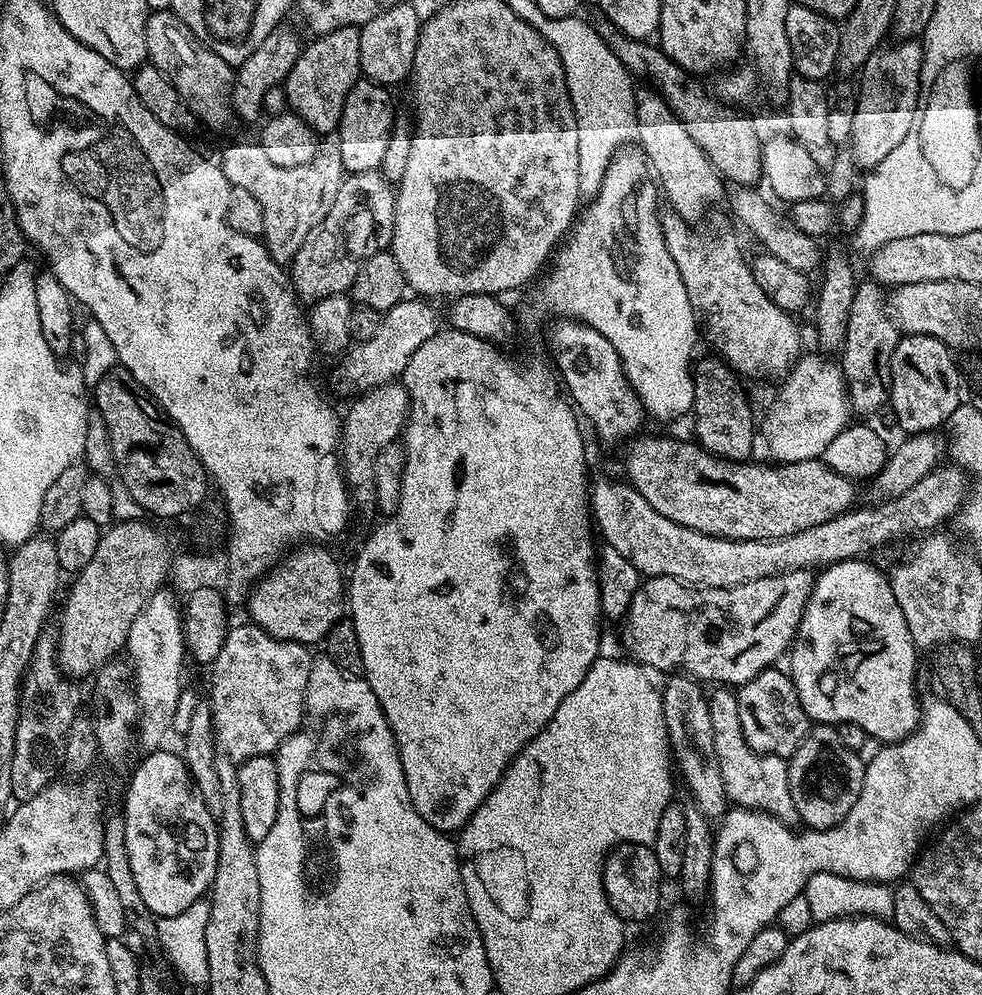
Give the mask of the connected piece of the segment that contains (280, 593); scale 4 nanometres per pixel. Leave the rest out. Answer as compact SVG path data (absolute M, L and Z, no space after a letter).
M304 542L272 564L270 571L252 585L246 597L251 623L279 640L313 646L319 645L329 630L345 619L346 572L324 548L327 547L316 542Z

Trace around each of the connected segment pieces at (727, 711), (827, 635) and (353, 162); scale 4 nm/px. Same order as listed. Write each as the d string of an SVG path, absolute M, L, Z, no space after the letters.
M728 686L717 687L715 691L708 696L710 722L714 725L714 754L718 754L718 770L722 770L722 786L726 786L729 801L741 808L777 816L783 824L795 825L798 817L794 798L790 798L787 759L755 752L742 734L742 717L738 714L736 692Z
M853 558L830 564L815 577L812 597L804 607L800 629L790 649L790 675L809 721L833 726L858 722L869 737L889 745L905 740L920 724L922 700L916 697L918 649L912 641L902 606L898 606L898 598L894 598L891 579L866 561Z
M367 78L357 80L346 94L346 106L338 129L340 148L338 154L344 163L345 173L375 172L379 169L386 146L390 142L394 115L392 116L392 96L383 84L376 84Z

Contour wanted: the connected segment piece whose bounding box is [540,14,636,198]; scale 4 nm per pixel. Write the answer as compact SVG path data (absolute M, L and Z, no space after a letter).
M579 15L570 18L546 18L540 16L540 32L554 46L558 58L564 67L564 78L568 87L568 97L572 99L572 109L578 122L578 182L580 195L584 198L595 196L606 178L606 170L617 152L633 139L636 126L636 93L634 80L624 68L618 57L612 53L610 46L599 36L597 29Z

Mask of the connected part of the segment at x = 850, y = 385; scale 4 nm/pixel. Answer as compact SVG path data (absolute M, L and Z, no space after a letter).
M875 282L867 283L857 283L853 306L850 309L849 328L846 330L842 355L838 360L841 370L844 371L851 411L861 412L864 416L889 403L890 362L896 343L902 335L886 307L885 289Z

